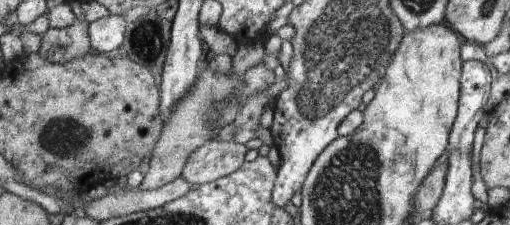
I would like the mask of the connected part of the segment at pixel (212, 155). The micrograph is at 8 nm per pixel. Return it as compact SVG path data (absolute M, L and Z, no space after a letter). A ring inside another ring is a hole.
M210 141L188 156L182 178L203 185L236 172L245 163L248 148L242 142Z

